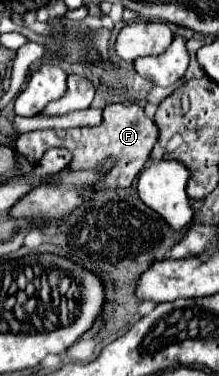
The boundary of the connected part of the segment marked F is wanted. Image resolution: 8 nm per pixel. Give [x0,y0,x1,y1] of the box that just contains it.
[16,103,158,189]

